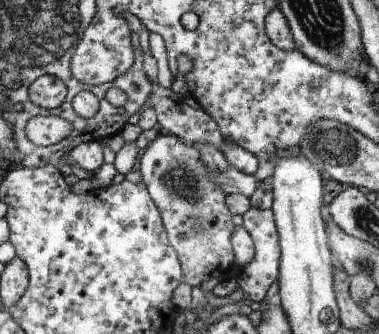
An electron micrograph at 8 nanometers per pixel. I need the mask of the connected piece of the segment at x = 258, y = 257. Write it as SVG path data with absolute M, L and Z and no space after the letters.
M251 208L243 214L243 227L252 237L255 251L251 261L241 267L241 274L237 277L239 287L246 292L250 301L261 302L268 292L268 288L279 278L279 264L282 262L282 249L279 245L279 231L275 224L272 210L256 210Z

